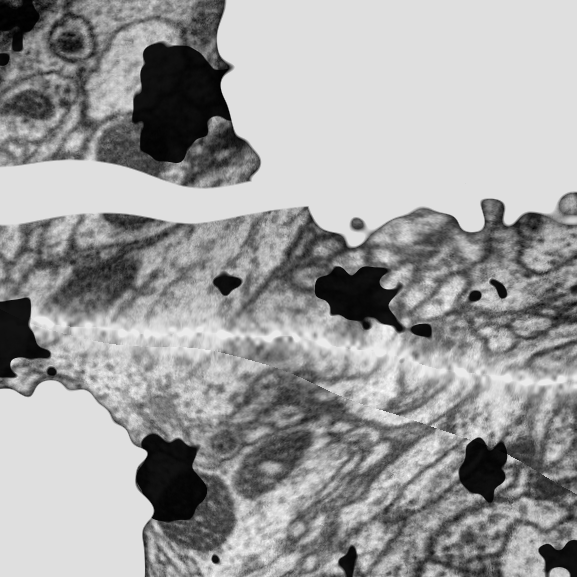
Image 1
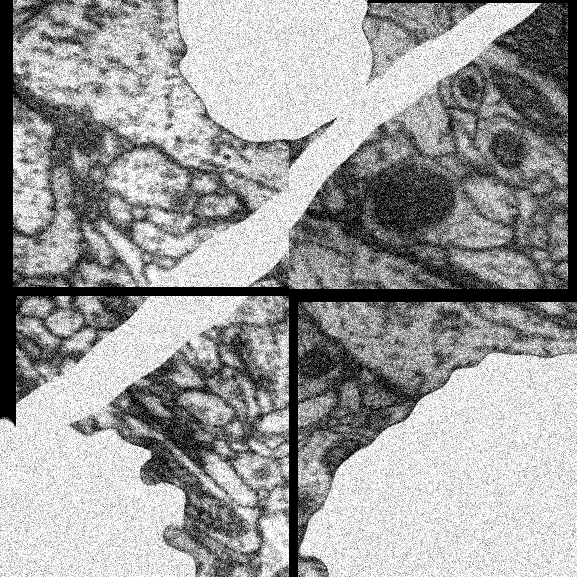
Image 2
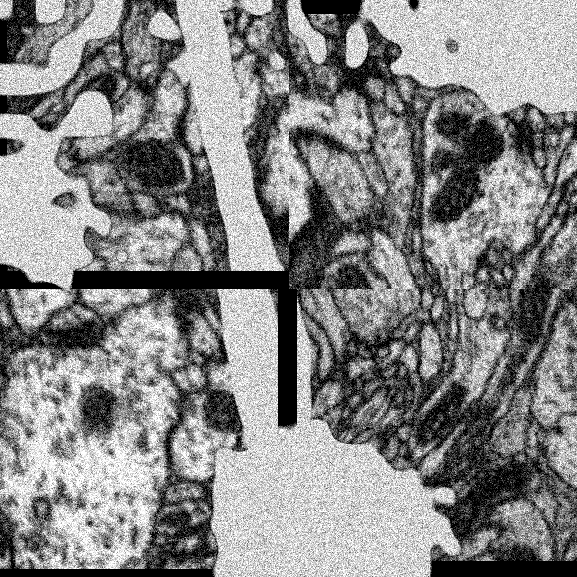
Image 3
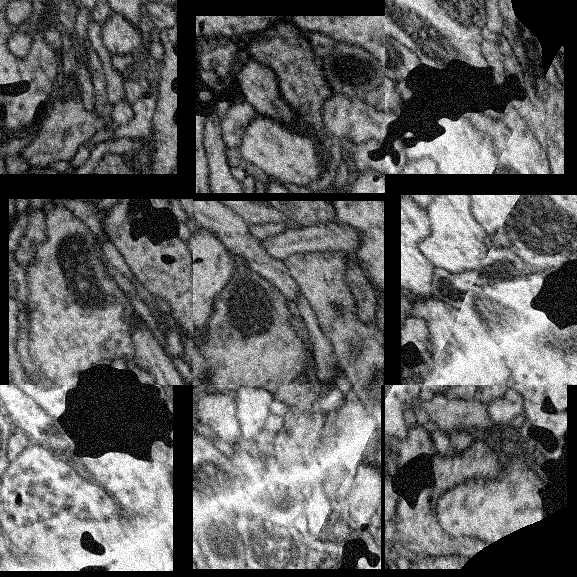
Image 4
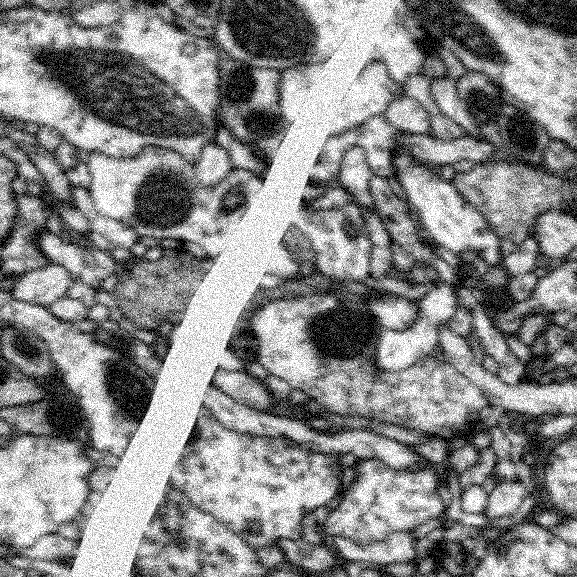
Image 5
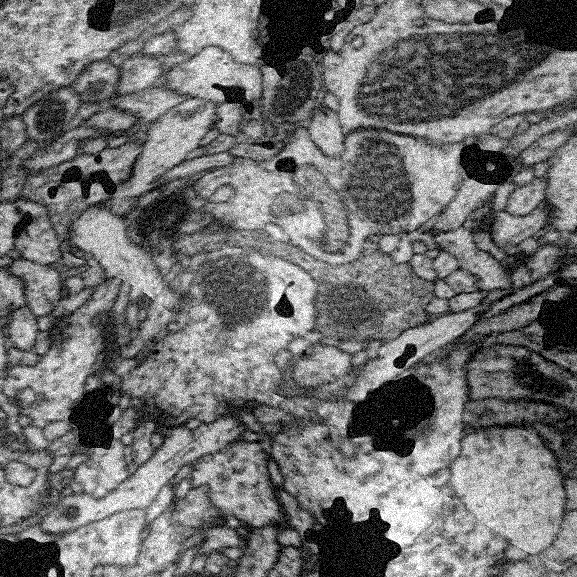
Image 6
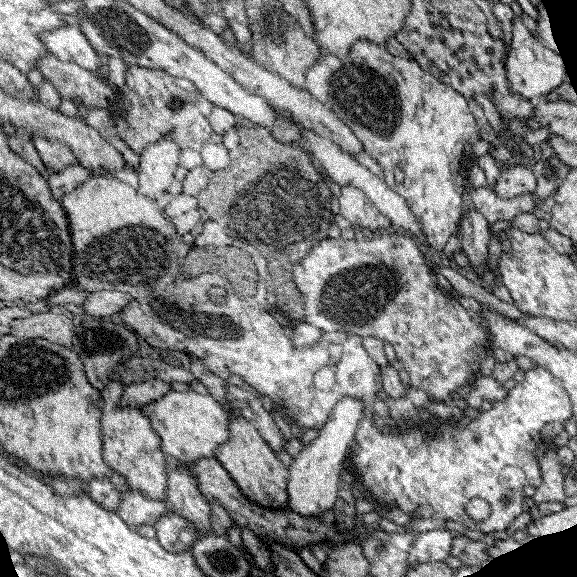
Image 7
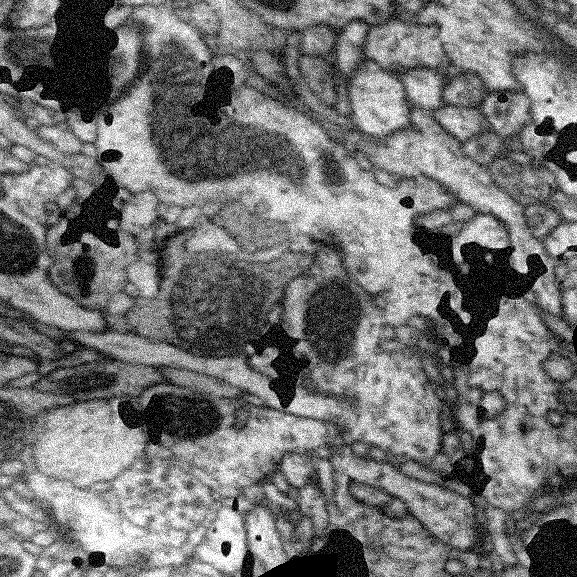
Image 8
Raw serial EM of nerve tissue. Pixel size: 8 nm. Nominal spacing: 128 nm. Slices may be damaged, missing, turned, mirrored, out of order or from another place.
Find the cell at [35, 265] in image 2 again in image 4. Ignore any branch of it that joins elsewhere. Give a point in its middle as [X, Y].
[415, 520]

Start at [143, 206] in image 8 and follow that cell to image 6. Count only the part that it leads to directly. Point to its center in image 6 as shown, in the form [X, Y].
[490, 275]

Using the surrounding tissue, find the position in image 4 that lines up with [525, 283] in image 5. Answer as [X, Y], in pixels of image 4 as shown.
[219, 118]

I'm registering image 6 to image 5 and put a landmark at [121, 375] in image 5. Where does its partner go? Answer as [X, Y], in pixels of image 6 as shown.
[420, 372]

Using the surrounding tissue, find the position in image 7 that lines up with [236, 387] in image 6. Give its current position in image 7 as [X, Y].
[421, 291]

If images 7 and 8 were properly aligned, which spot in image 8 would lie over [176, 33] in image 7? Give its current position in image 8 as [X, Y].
[26, 306]

